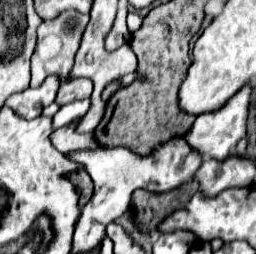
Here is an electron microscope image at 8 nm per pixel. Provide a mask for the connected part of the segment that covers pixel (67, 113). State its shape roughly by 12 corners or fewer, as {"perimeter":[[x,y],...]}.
{"perimeter":[[89,99],[63,105],[53,115],[58,129],[89,111]]}

